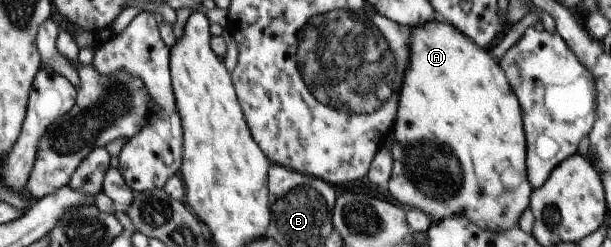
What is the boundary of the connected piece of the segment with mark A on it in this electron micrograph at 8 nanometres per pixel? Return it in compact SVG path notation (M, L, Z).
M436 19L410 28L407 47L406 76L398 94L388 148L393 158L388 192L396 202L421 210L434 221L464 215L483 231L516 227L518 217L529 206L533 188L525 171L520 105L496 59L450 23Z

